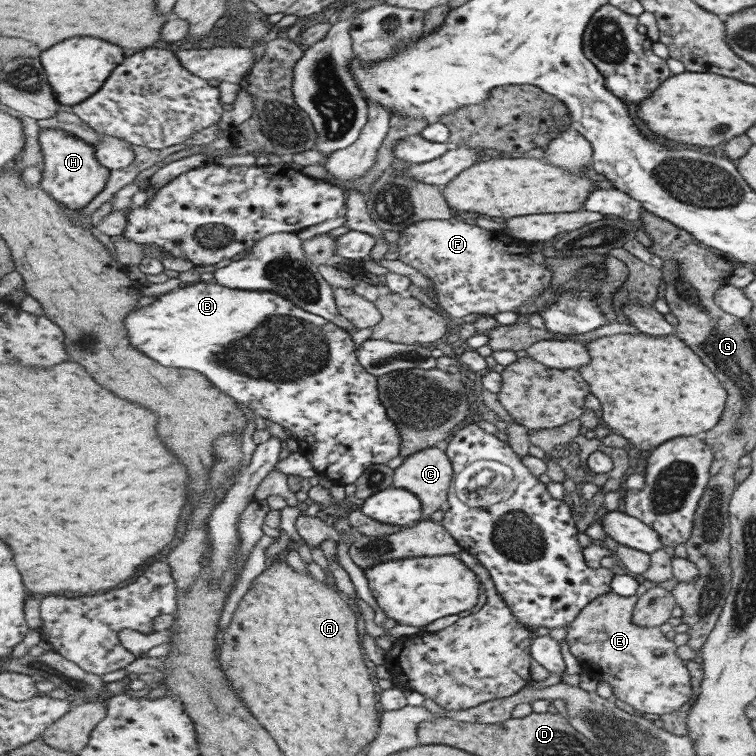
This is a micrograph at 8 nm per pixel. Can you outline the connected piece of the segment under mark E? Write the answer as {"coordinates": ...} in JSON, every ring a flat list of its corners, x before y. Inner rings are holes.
{"coordinates":[[615,592,600,597,598,600,587,604,576,622,571,622,564,629,567,630,568,651,578,660,582,668,591,673,598,681,607,682,611,687,613,696,622,701,630,710,641,713,669,714,687,704,693,698,693,690,689,685,689,672,685,667,682,657,677,656,677,645,672,640,667,640,659,631,659,628,648,629,633,624,633,612,639,596,619,596],[655,650,661,650,662,655,655,656]]}

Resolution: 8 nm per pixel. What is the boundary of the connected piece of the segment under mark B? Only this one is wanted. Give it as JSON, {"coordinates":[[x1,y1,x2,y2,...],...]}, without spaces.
{"coordinates":[[205,281,182,285,175,291,160,295,150,305,146,305,145,308,127,316,127,330,129,330,131,344,135,348,139,348,143,354,157,360,159,364,163,364,163,366,175,364,175,368,197,370,197,372,207,376,217,388,253,410,256,416,265,417,267,420,281,425,286,432,297,440,299,452,314,464,318,474,328,476,335,483,340,485,355,484,369,466,387,464,401,454,403,444,401,430,397,428,397,424,389,416,387,407,383,404,382,397,379,396,378,377,367,372,367,369,362,366,362,362,359,361,352,334,338,324,323,318,323,316,311,314,311,312,295,306,291,300,287,300,287,297,281,294,275,294,275,292,269,292,269,290,251,292,249,290,247,292,245,290,231,290,231,288,222,284,211,284]]}

